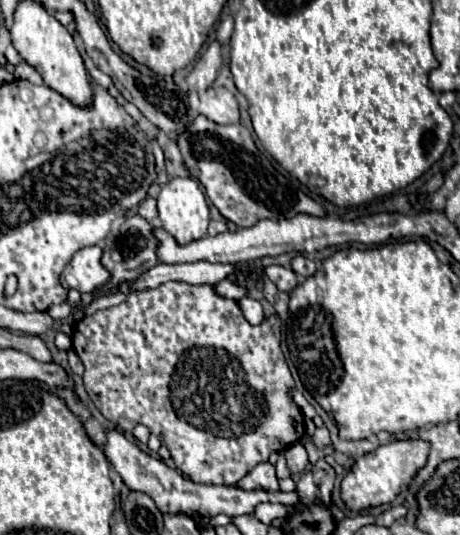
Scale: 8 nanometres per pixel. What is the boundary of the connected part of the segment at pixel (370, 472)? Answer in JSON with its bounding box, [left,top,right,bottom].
[342,440,430,510]

